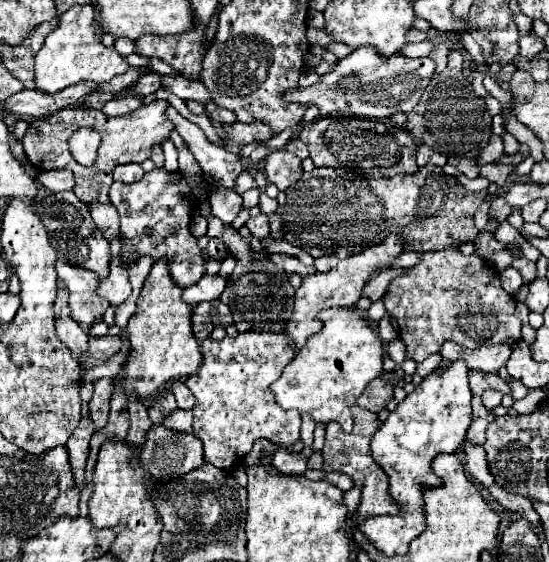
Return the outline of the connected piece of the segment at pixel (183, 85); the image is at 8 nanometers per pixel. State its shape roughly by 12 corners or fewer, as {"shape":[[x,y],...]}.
{"shape":[[161,75],[161,89],[185,101],[209,103],[203,81]]}

